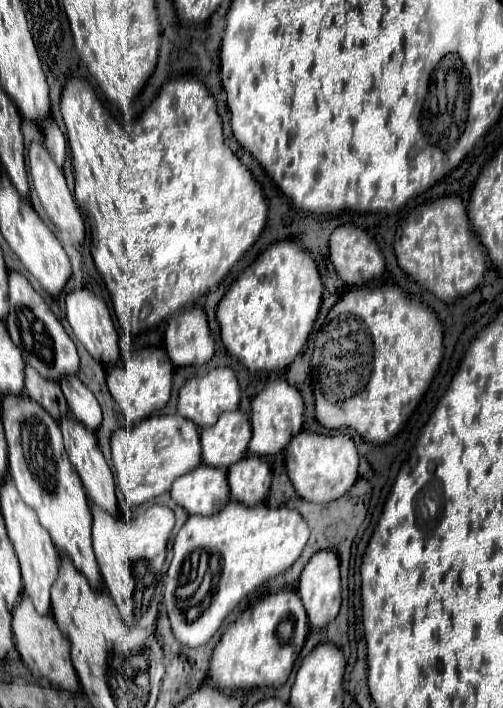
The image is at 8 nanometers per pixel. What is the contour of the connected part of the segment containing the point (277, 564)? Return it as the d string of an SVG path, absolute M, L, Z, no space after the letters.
M231 500L215 516L189 516L173 544L173 558L165 576L165 608L173 626L173 634L181 644L203 646L223 624L225 616L259 586L283 574L303 552L309 540L309 526L297 510L269 508L257 504L249 508Z

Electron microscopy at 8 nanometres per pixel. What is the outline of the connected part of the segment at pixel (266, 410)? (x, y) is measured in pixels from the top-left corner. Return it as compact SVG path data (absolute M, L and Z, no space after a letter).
M269 378L263 392L255 396L251 404L251 426L253 426L253 438L249 444L251 456L275 456L287 448L293 436L297 436L303 428L303 398L297 388L289 386L285 378Z

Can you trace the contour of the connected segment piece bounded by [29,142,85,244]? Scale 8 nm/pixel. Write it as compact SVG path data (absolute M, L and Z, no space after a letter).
M33 142L33 144L29 146L29 172L31 172L31 178L33 178L35 192L37 192L39 200L41 200L41 206L45 208L49 220L51 220L59 230L65 230L65 232L71 236L73 244L81 244L83 238L85 238L85 222L83 222L83 218L81 218L81 212L79 212L79 208L77 208L77 204L75 204L75 200L73 200L69 188L67 188L67 182L65 182L63 172L55 166L53 158L49 156L49 152L45 150L43 144Z

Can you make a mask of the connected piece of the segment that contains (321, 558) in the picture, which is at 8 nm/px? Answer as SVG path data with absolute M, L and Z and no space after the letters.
M321 550L305 566L299 580L299 596L309 616L311 628L325 628L337 618L341 608L339 560L335 552Z

